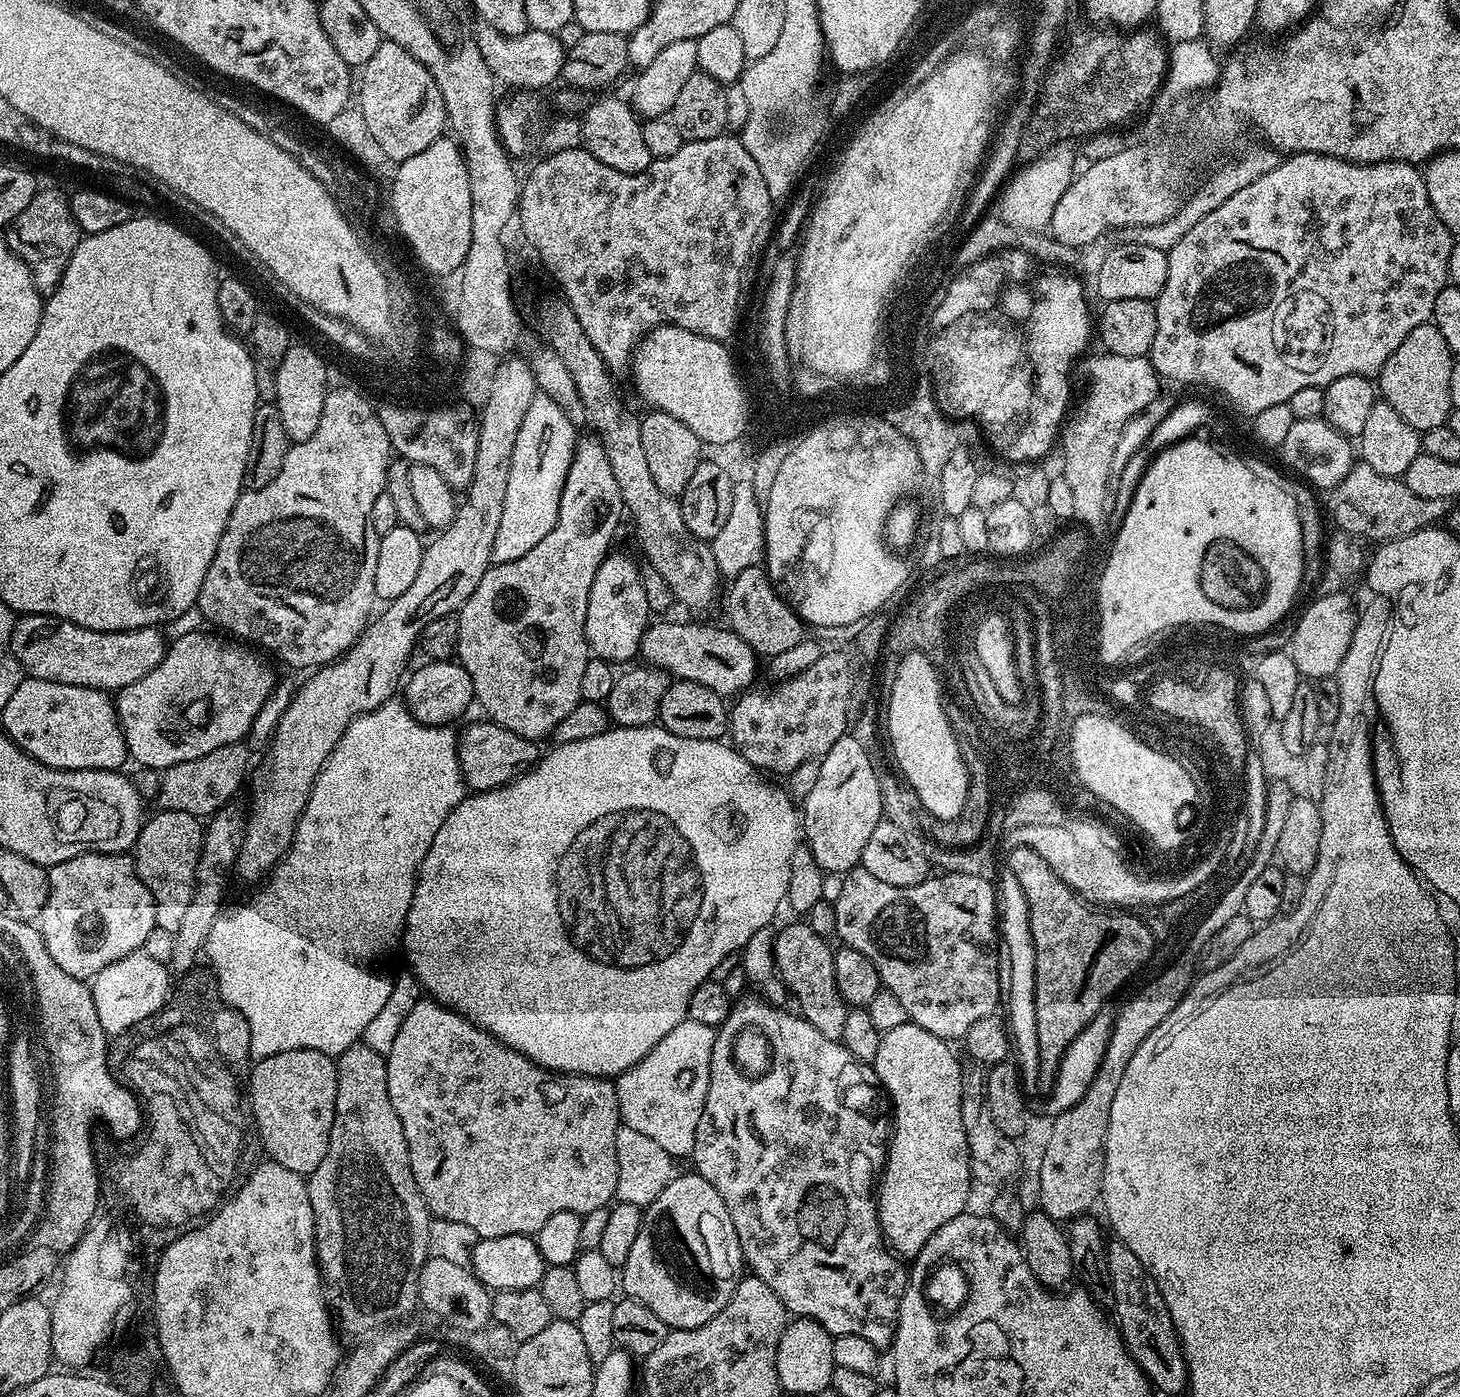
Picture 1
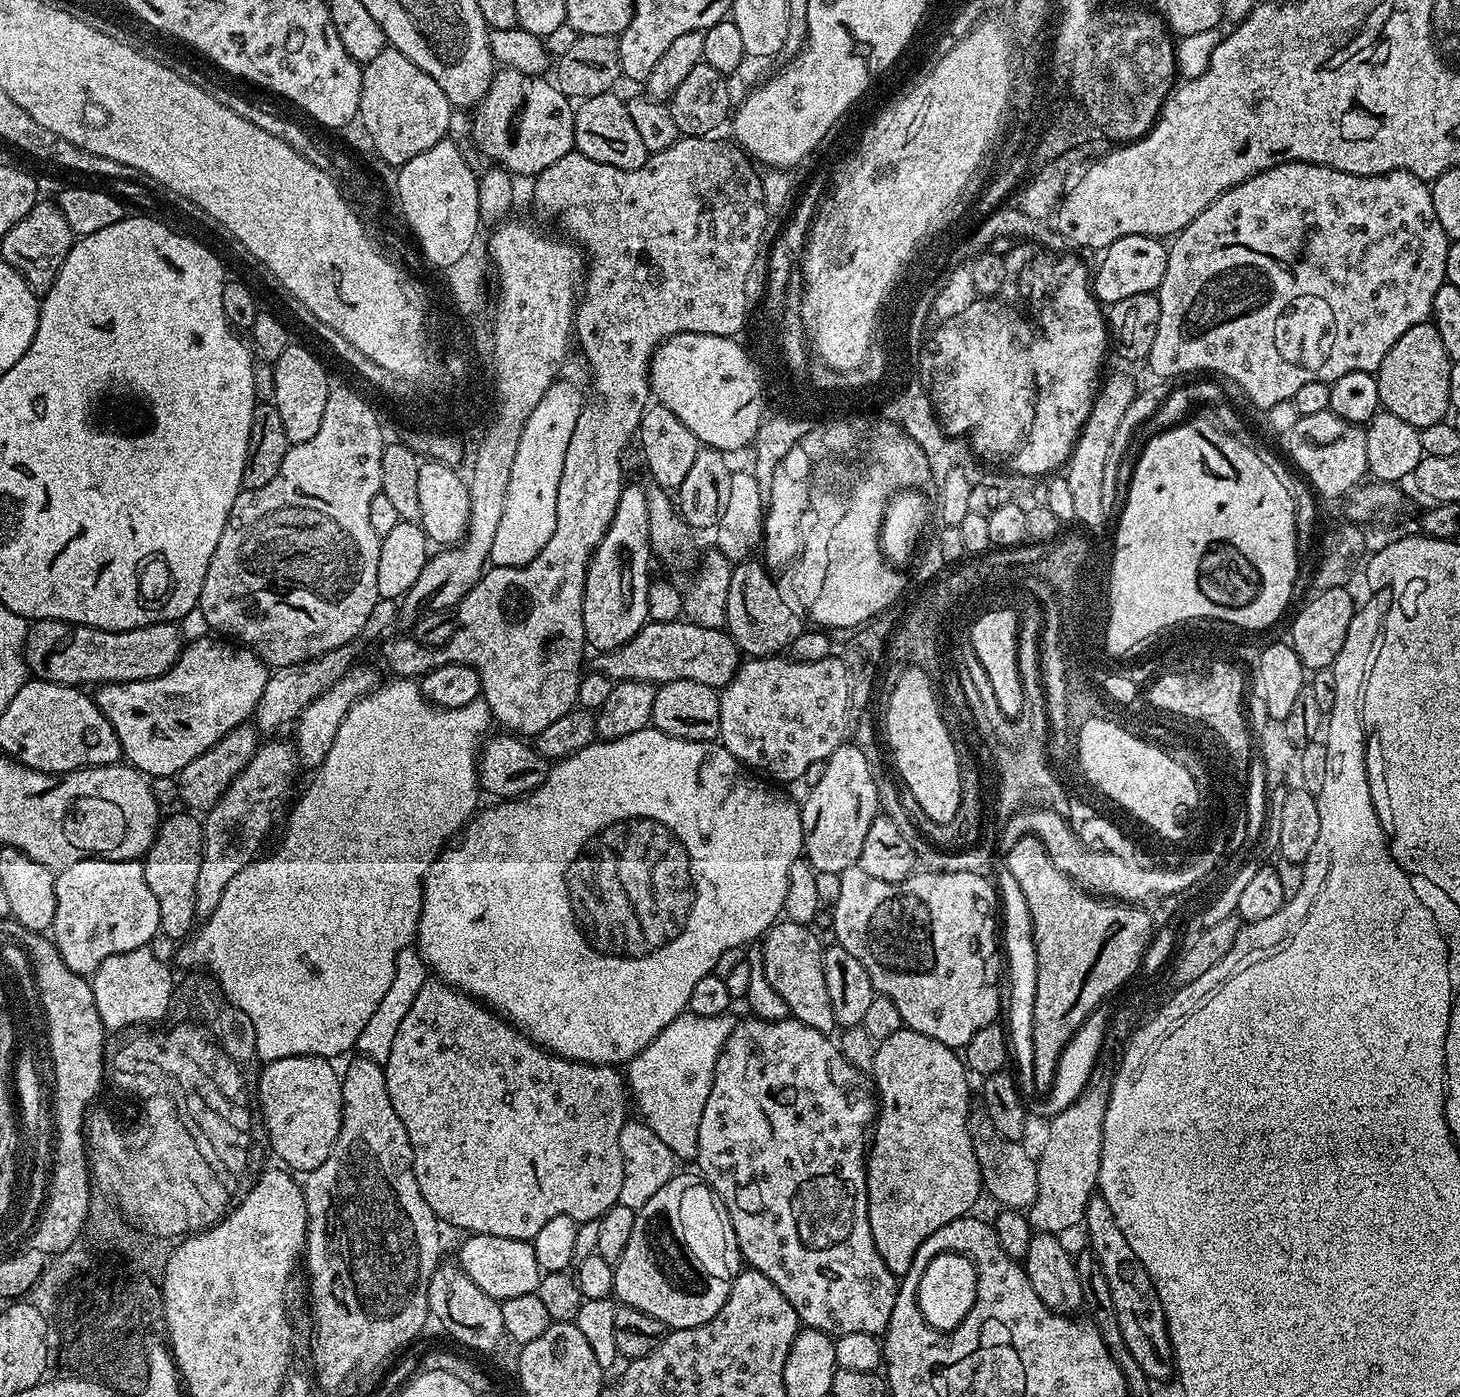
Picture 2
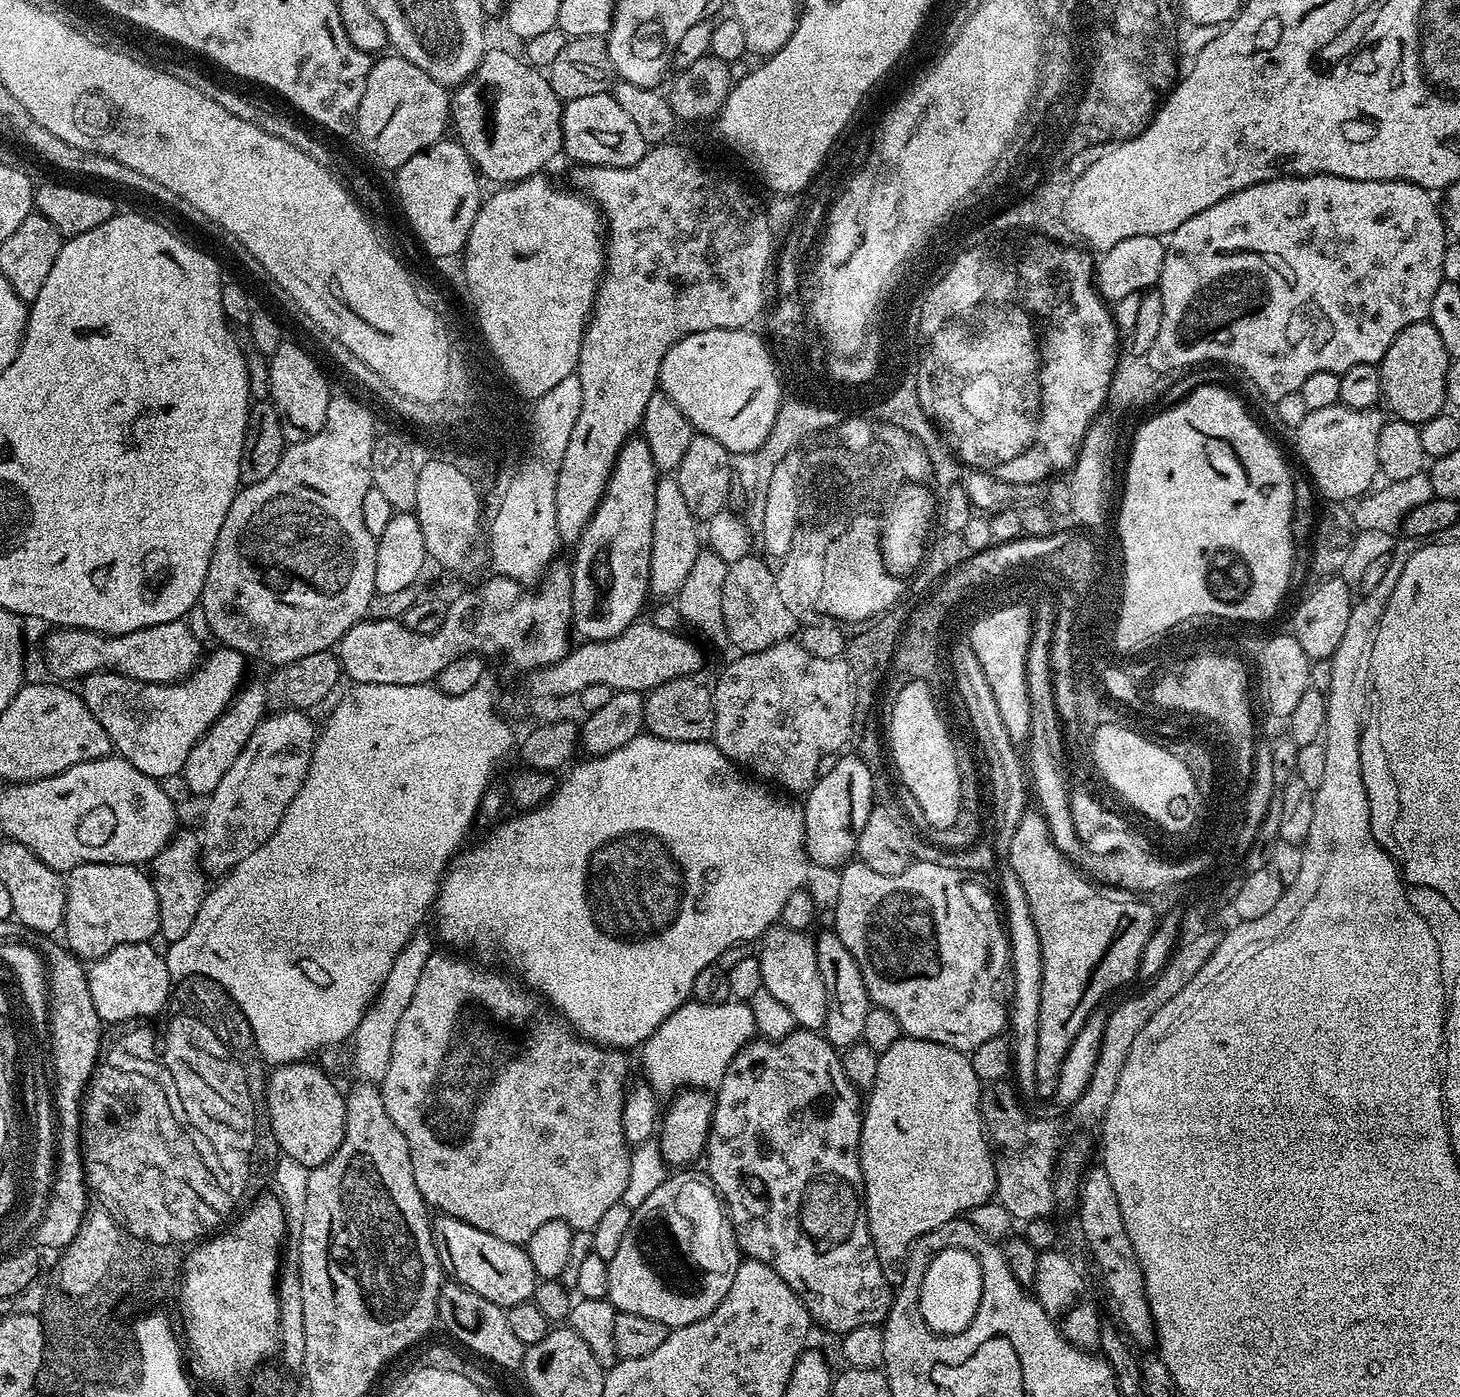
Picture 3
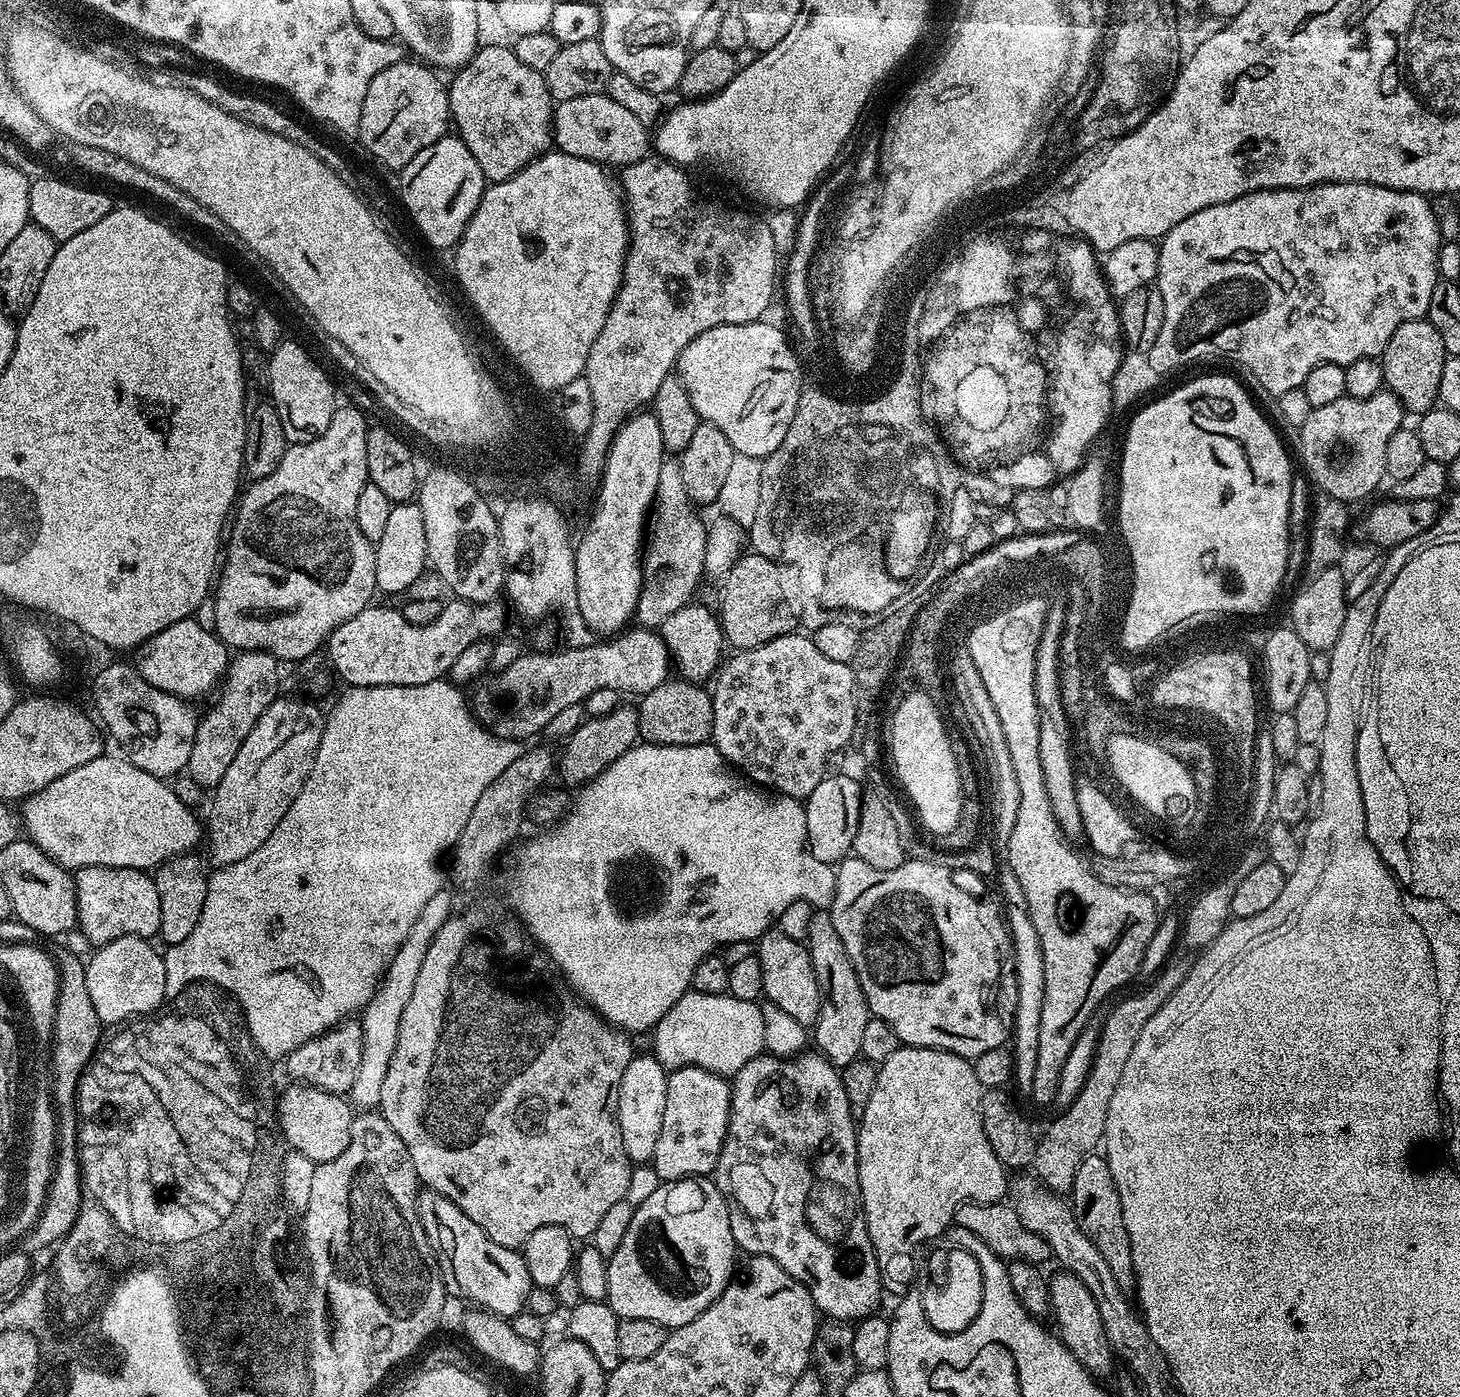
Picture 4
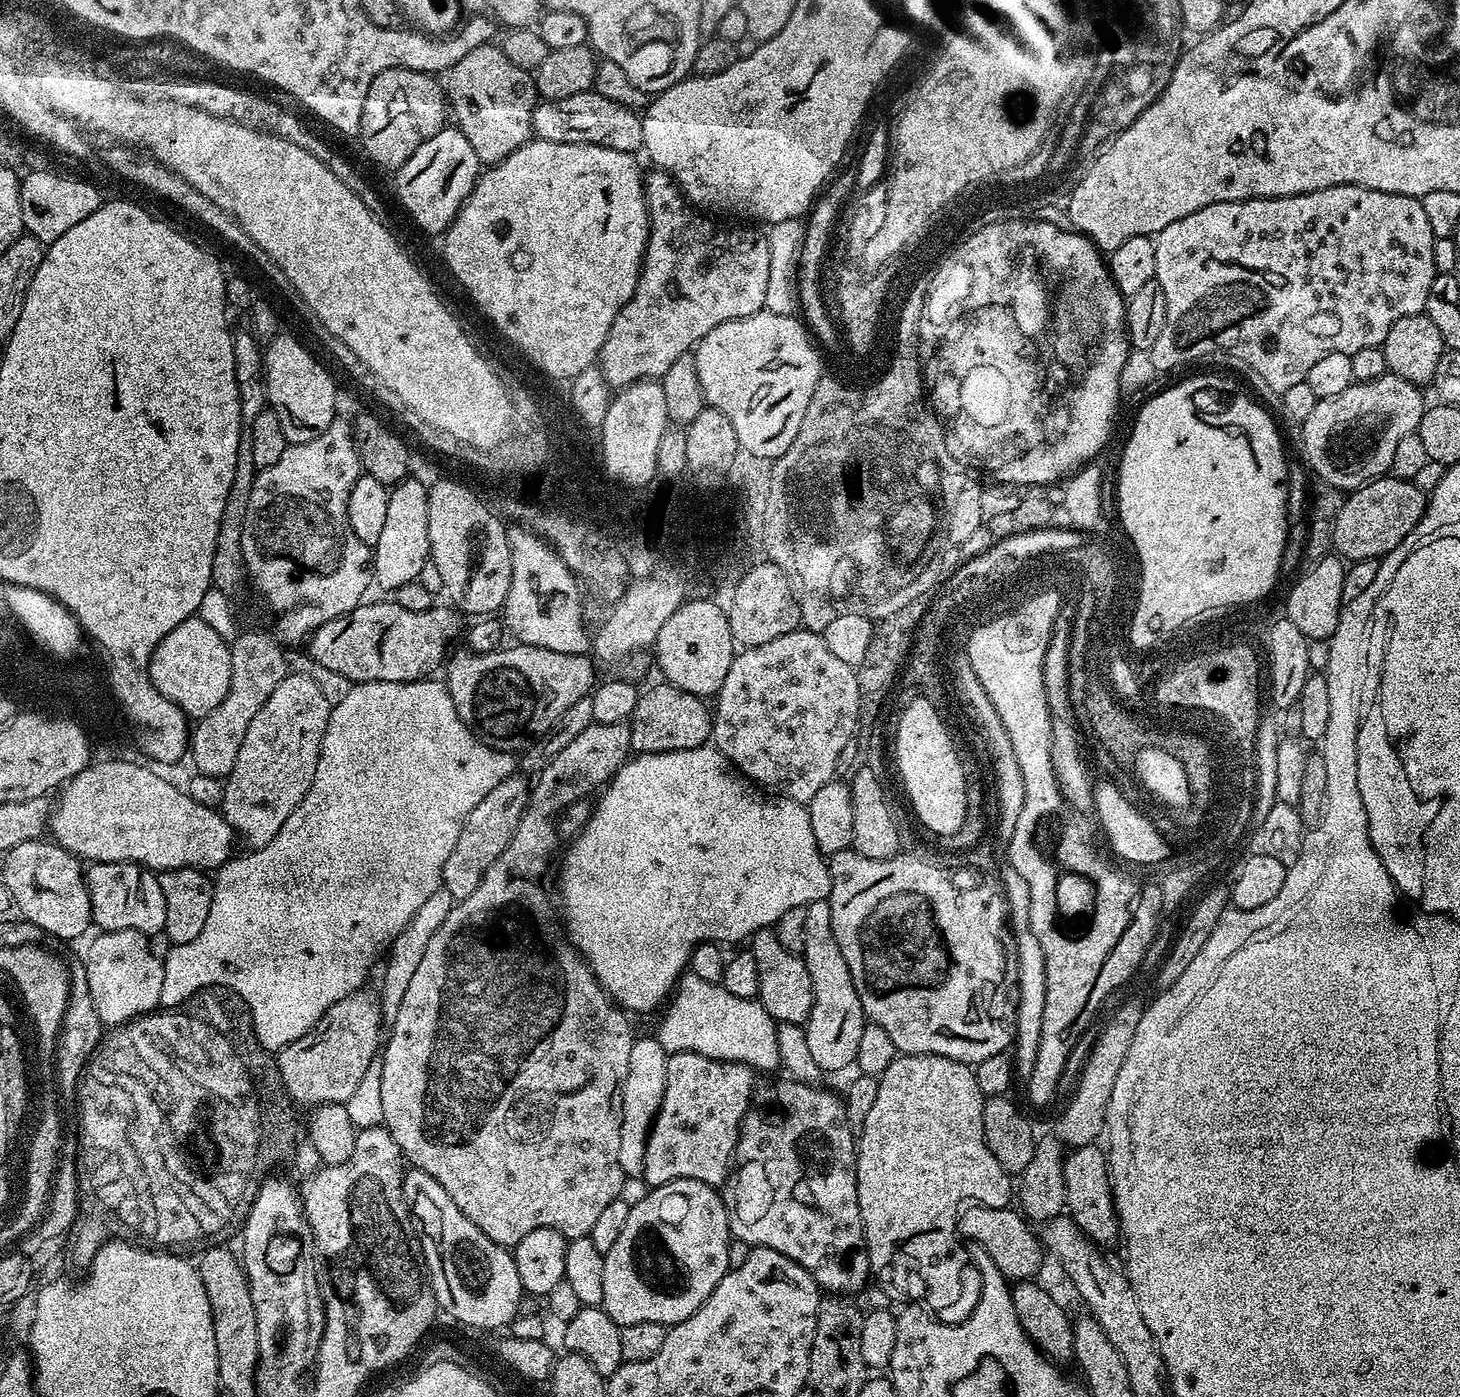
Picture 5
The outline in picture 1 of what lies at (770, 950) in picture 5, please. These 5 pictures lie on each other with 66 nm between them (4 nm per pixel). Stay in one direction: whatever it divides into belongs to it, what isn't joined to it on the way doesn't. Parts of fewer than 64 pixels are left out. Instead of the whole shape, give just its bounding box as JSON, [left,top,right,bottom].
[773,924,849,1041]

